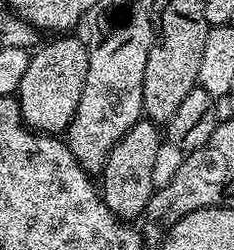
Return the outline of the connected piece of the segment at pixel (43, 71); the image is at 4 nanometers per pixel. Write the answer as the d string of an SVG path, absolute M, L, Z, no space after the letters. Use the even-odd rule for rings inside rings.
M59 35L46 45L40 44L31 53L29 67L25 67L25 76L21 78L21 87L17 94L19 110L23 116L23 124L37 133L62 134L69 127L73 115L77 111L77 103L81 103L81 91L85 87L85 75L89 71L89 49L82 45L75 35Z

